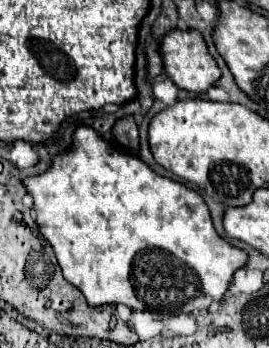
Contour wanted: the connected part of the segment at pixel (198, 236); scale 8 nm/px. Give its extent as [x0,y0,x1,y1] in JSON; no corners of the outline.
[25,126,247,314]

